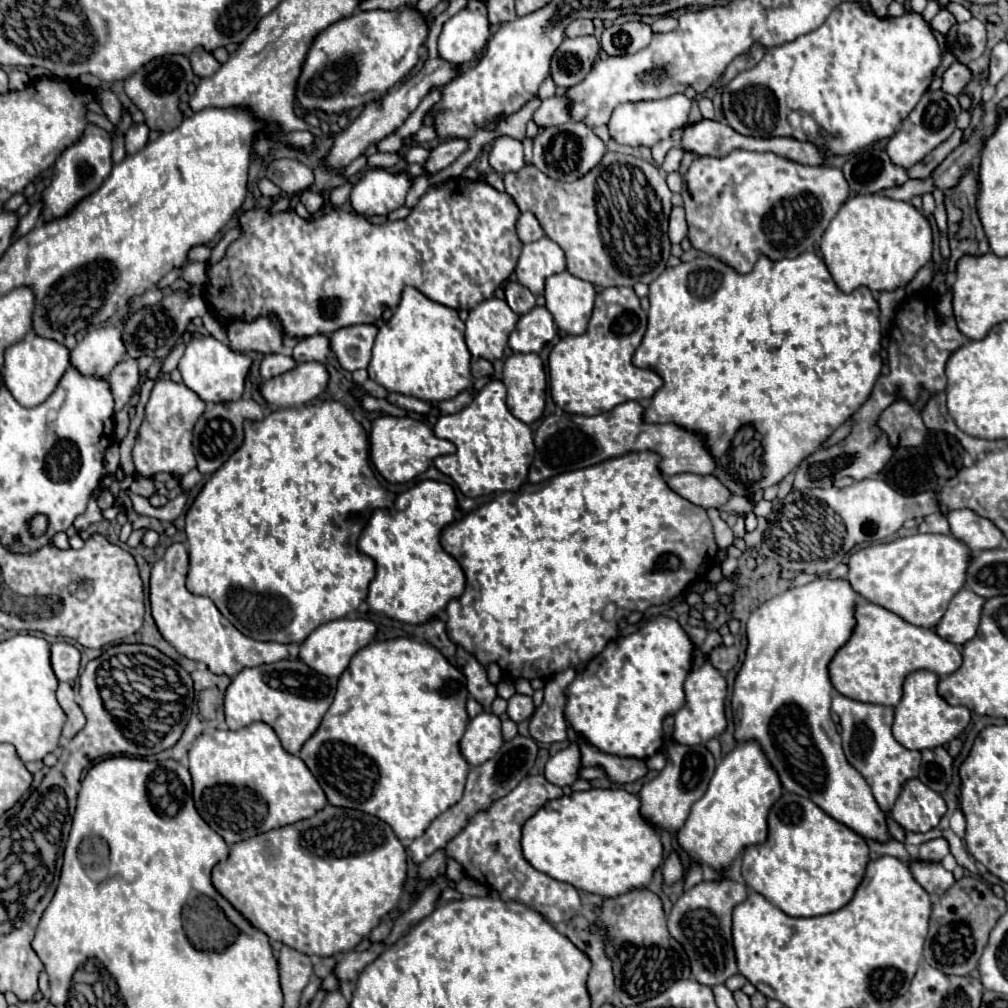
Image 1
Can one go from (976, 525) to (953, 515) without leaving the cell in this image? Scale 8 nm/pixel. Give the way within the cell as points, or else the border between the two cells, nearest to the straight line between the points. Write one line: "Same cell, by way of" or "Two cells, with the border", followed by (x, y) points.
Same cell, by way of (968, 530)

